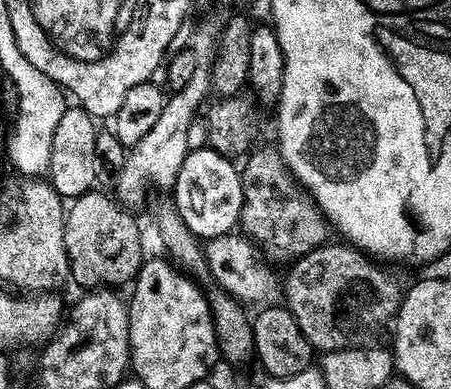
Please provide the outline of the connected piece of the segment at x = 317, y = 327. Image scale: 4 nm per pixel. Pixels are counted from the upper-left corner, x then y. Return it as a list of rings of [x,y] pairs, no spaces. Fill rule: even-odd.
[[[352,244],[342,245],[346,246],[317,246],[312,252],[293,259],[286,278],[284,274],[284,305],[296,324],[300,324],[300,332],[304,332],[311,347],[318,352],[361,347],[367,341],[366,330],[378,330],[386,321],[387,325],[397,315],[404,297],[404,285],[389,265],[379,264]]]

